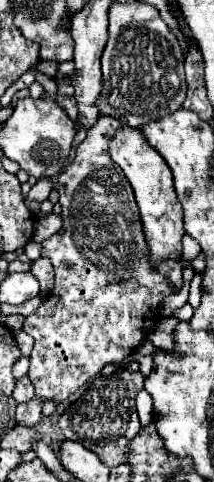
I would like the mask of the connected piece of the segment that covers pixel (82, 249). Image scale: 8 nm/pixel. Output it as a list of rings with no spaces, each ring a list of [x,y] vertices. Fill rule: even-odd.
[[[100,116],[100,122],[88,130],[86,140],[78,146],[74,162],[58,176],[56,182],[64,224],[60,232],[42,242],[42,256],[52,260],[56,284],[40,308],[24,320],[24,332],[34,338],[28,376],[40,402],[52,400],[60,406],[80,386],[98,376],[104,364],[126,360],[146,340],[148,332],[158,322],[162,300],[180,290],[184,282],[182,266],[178,262],[162,260],[160,266],[156,266],[156,262],[150,260],[132,186],[108,154],[108,142],[118,124],[120,122],[114,118]]]

